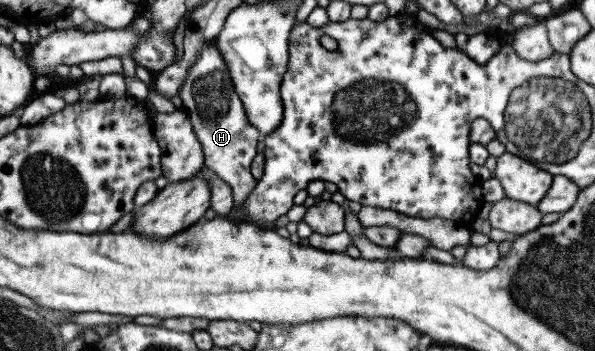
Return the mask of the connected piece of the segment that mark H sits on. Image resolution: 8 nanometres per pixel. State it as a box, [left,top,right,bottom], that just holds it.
[177,40,262,207]

